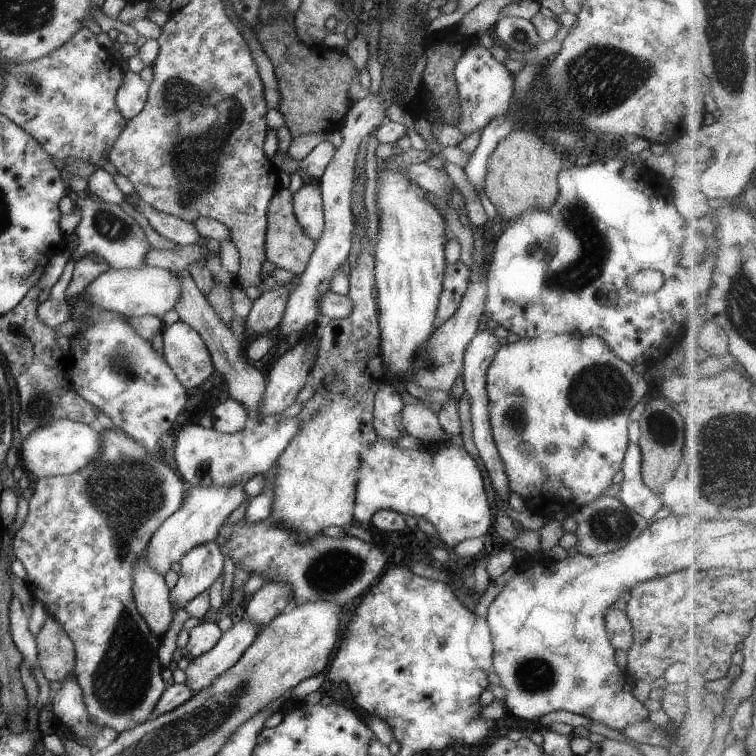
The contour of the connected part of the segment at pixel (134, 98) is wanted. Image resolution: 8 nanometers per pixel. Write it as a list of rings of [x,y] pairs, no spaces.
[[[125,71],[122,76],[121,86],[114,97],[115,108],[127,121],[136,116],[145,105],[147,82],[143,82],[138,74]]]

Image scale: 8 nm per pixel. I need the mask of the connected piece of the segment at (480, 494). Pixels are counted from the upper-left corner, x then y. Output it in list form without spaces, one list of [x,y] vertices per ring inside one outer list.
[[[375,436],[373,444],[359,454],[359,466],[355,472],[355,495],[352,510],[353,523],[369,524],[375,512],[389,510],[401,516],[423,518],[437,531],[437,537],[449,548],[472,537],[485,537],[490,528],[490,507],[483,490],[482,476],[476,462],[463,447],[424,445],[416,450],[402,450],[395,441]]]

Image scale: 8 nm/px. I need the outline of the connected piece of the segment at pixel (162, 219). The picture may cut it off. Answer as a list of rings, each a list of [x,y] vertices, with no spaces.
[[[135,200],[135,204],[132,205],[139,213],[142,213],[149,226],[163,238],[175,243],[177,246],[189,246],[189,244],[199,243],[199,234],[193,227],[192,223],[187,223],[183,220],[179,220],[177,216],[171,216],[171,214],[163,214],[163,212],[157,212],[143,204],[143,200]]]

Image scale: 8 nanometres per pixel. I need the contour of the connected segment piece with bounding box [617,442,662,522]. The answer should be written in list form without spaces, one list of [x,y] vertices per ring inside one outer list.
[[[628,443],[621,461],[623,479],[617,498],[627,507],[639,513],[645,520],[651,522],[651,516],[661,506],[659,496],[655,496],[643,483],[640,473],[641,453],[635,443]]]

